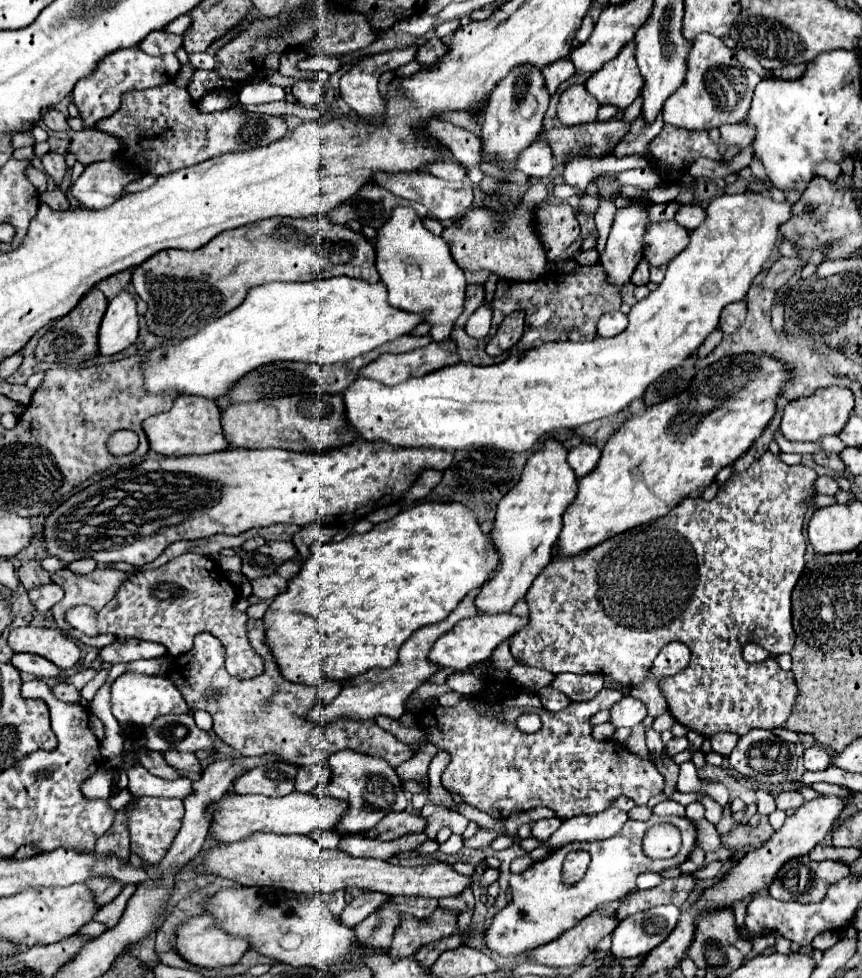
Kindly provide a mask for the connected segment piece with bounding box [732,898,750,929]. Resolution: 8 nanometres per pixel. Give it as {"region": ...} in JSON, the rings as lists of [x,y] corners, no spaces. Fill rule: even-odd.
{"region":[[[744,898],[744,900],[738,900],[738,902],[732,904],[738,929],[740,929],[744,924],[748,902],[750,902],[750,898]]]}

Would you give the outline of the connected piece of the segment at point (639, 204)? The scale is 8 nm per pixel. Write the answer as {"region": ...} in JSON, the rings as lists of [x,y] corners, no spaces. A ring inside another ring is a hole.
{"region":[[[644,196],[630,198],[630,202],[624,208],[616,210],[614,224],[612,224],[612,230],[610,230],[610,236],[608,236],[608,244],[606,244],[606,250],[600,258],[600,264],[604,266],[610,282],[624,286],[630,280],[634,268],[642,260],[642,246],[644,246],[646,228],[648,228],[648,204],[646,204]]]}

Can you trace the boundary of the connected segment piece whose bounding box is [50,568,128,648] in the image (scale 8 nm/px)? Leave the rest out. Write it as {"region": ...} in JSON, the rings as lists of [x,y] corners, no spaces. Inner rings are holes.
{"region":[[[62,568],[62,570],[54,572],[54,574],[50,574],[50,578],[52,578],[54,584],[58,584],[58,586],[64,590],[64,598],[52,608],[52,614],[54,614],[56,622],[58,622],[58,626],[60,626],[70,638],[74,638],[76,642],[84,642],[84,644],[96,646],[96,648],[104,648],[104,646],[112,644],[112,642],[116,640],[112,634],[98,634],[98,636],[90,638],[90,636],[84,636],[82,632],[76,632],[76,630],[64,620],[64,614],[68,612],[68,608],[74,608],[74,606],[80,606],[80,604],[86,604],[86,606],[90,606],[90,608],[92,608],[92,606],[104,606],[106,602],[110,602],[110,600],[114,598],[116,590],[118,590],[120,584],[128,578],[128,574],[126,574],[126,572],[120,572],[120,570],[94,570],[94,572],[86,574],[86,576],[80,576],[80,574],[70,572],[68,568]]]}

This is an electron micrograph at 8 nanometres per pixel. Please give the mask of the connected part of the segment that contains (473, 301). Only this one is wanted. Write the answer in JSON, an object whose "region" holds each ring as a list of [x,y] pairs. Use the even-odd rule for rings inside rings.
{"region":[[[470,284],[466,288],[466,300],[464,300],[464,312],[460,314],[460,318],[456,320],[456,326],[464,326],[466,320],[470,318],[470,314],[474,310],[478,310],[482,304],[486,304],[486,298],[484,298],[484,288],[482,286],[476,286],[476,284]]]}

